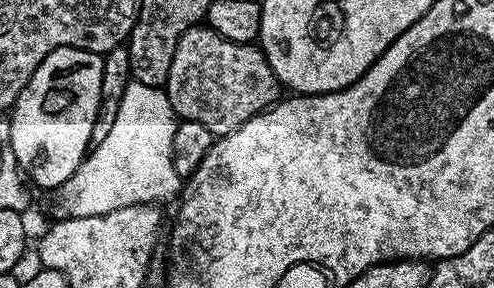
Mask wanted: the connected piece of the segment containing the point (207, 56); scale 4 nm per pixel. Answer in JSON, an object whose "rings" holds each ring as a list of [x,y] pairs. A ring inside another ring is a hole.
{"rings":[[[209,27],[189,29],[176,43],[176,51],[172,55],[172,67],[168,71],[164,88],[170,96],[175,114],[181,120],[203,124],[213,135],[231,133],[232,130],[240,128],[244,122],[261,113],[263,109],[270,108],[280,97],[278,76],[272,71],[261,48],[249,49],[245,45],[237,45],[235,41],[224,39]]]}

